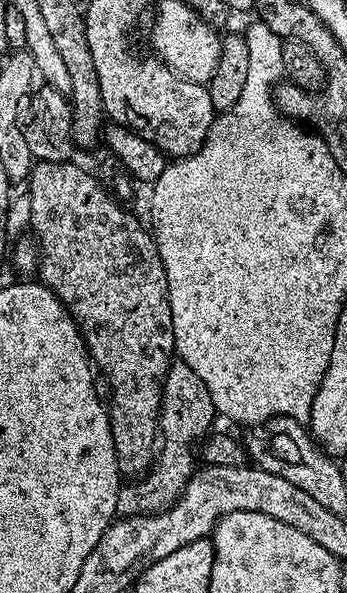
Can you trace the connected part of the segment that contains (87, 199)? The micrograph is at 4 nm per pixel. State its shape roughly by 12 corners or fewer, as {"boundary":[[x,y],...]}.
{"boundary":[[37,161],[38,278],[108,381],[121,475],[154,461],[176,348],[153,231]]}

